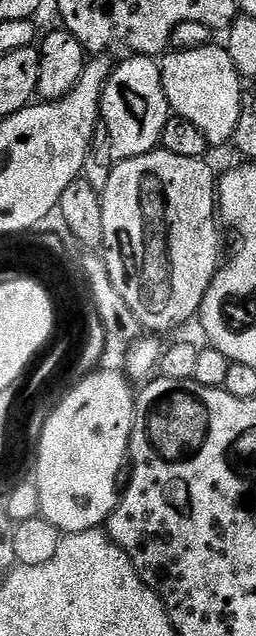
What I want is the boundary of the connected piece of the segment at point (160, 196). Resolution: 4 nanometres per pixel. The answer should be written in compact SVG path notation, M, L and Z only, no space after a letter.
M156 149L145 153L141 157L118 160L114 164L115 168L107 175L107 184L101 187L101 198L103 201L101 225L105 225L101 254L107 261L109 277L115 286L115 294L122 299L124 308L130 312L136 324L140 328L148 327L151 330L148 332L171 331L174 327L179 327L182 323L189 322L190 319L192 322L198 316L199 307L203 304L205 293L209 289L216 271L221 266L221 258L219 259L219 231L221 232L221 223L217 218L217 175L211 172L211 167L207 162L206 158L177 157L177 153Z

